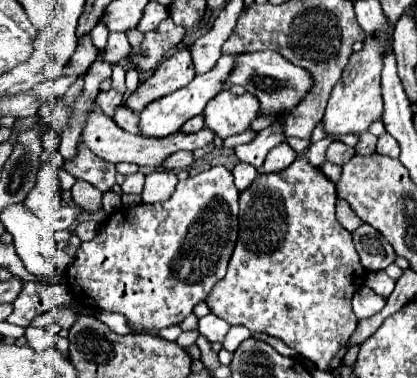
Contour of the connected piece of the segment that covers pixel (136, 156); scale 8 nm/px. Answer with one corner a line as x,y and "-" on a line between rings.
96,101
90,103
90,111
88,111
88,117
86,117
86,123
82,127
82,133
80,133
80,141
98,157
102,157
104,161
110,161
110,163
122,163
122,161
128,161
128,163
136,163
136,165
150,165
150,167
158,167
168,155
172,155
174,151
180,151
180,149
186,149
186,151
194,151
194,149
200,149
200,147
206,147
212,139
214,139
214,133
210,129
202,129
198,133
192,133
192,135
186,135
182,131
178,133
172,133
164,139
154,139
154,137
140,137
140,135
132,135
132,133
126,133
124,129
120,129
112,117
104,115
102,109
98,107

